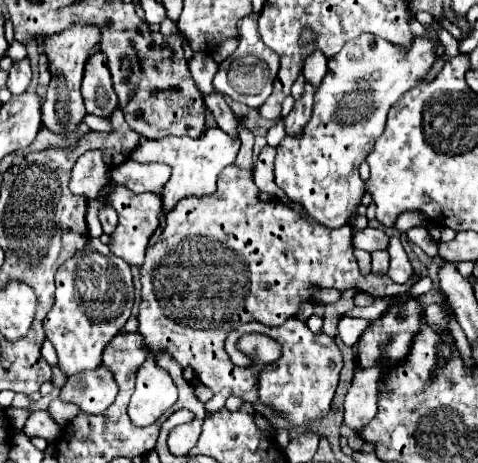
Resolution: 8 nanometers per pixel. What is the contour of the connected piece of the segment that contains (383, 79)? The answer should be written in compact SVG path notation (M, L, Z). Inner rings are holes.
M426 28L428 36L426 38L416 38L412 48L404 50L400 46L392 46L390 42L364 34L358 36L356 40L348 40L344 48L328 60L328 72L326 78L322 80L320 88L316 90L314 96L314 112L312 120L304 128L304 132L296 138L286 136L278 148L276 148L276 158L274 158L274 176L276 184L284 190L286 198L292 202L298 202L306 208L306 212L316 218L322 226L334 230L344 224L348 224L350 216L356 212L360 206L360 200L366 192L364 182L358 174L358 166L366 160L366 156L372 152L376 138L384 132L386 124L386 114L388 110L396 104L396 100L414 88L420 80L422 74L430 70L430 66L436 62L434 58L434 48L438 44L438 36L432 28Z

